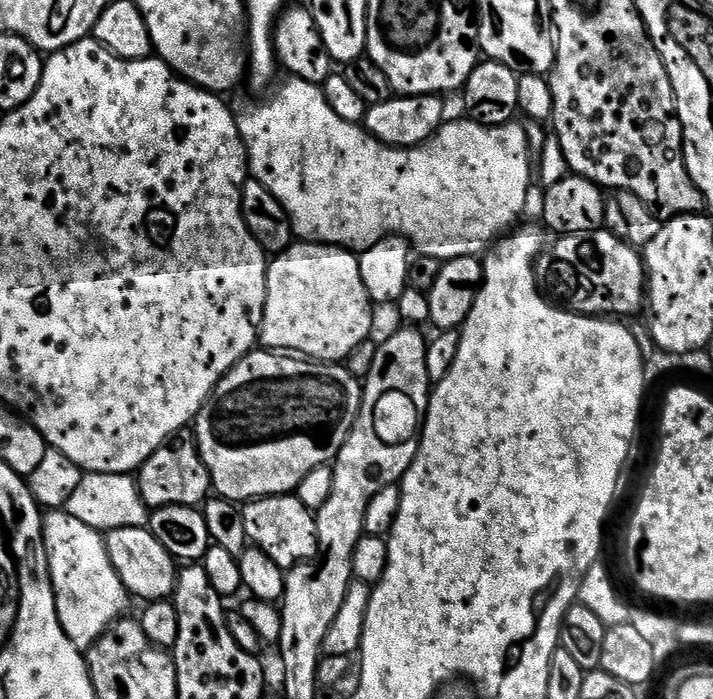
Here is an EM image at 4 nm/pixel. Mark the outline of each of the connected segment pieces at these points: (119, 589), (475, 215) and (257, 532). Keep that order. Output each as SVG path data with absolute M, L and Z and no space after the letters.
M52 510L44 516L44 541L60 625L76 648L87 650L127 613L128 591L110 560L104 536L65 510Z
M288 78L285 81L280 89L277 87L271 93L273 96L269 100L264 100L261 104L248 104L241 112L237 111L235 117L238 130L242 134L242 142L248 151L248 171L251 179L262 182L262 186L266 186L266 190L270 190L270 194L274 194L274 198L282 202L282 210L286 210L290 218L292 231L301 241L309 244L331 244L334 248L347 248L348 251L359 254L388 236L403 236L419 255L443 262L467 256L483 257L523 214L524 207L528 204L528 191L532 188L532 180L534 184L534 153L528 147L527 130L523 123L513 122L487 128L485 124L461 118L453 124L451 122L441 124L436 135L431 136L425 144L413 148L395 148L371 136L367 128L338 118L338 114L334 114L334 110L330 107L330 102L326 102L326 94L321 85L295 78Z
M295 494L264 496L243 505L249 545L261 548L285 570L312 560L318 555L318 530L313 509L307 508Z

